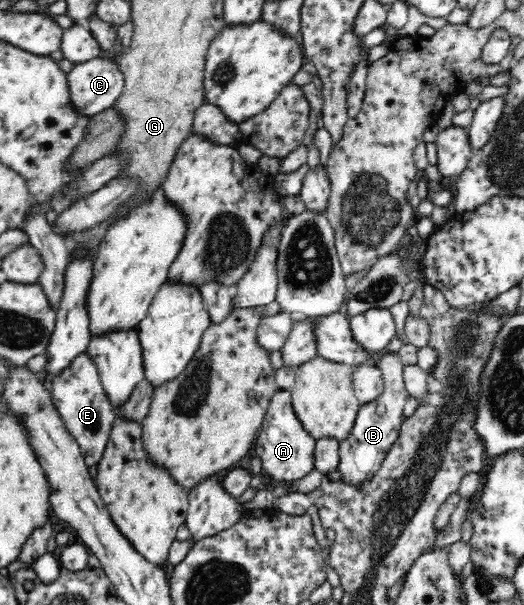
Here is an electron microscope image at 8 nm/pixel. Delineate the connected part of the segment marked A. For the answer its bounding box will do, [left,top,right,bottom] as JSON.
[254,390,315,482]

